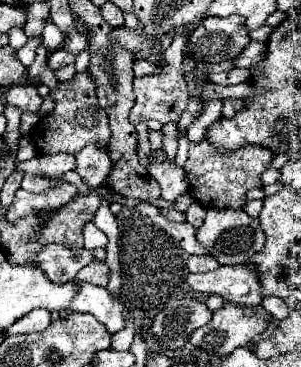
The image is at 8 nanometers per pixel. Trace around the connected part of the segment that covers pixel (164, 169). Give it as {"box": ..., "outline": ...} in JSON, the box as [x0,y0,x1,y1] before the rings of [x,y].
{"box":[148,157,188,203],"outline":[[[152,157],[150,165],[148,165],[148,173],[158,181],[158,185],[162,189],[160,197],[168,203],[176,201],[176,197],[186,193],[186,189],[188,189],[188,181],[184,181],[184,169],[178,167],[176,163],[170,163],[168,159],[158,163]]]}

